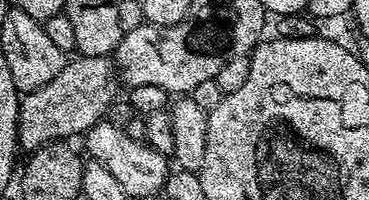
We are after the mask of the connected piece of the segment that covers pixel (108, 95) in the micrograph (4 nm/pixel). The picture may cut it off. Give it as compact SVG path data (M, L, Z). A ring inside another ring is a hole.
M76 56L76 59L65 61L61 70L42 88L29 90L18 102L18 125L16 136L21 151L31 152L48 142L72 140L75 134L83 135L93 125L101 121L108 113L108 107L114 101L112 95L112 78L114 82L114 66L107 57L89 58Z

